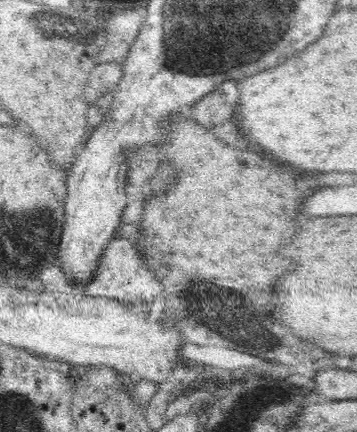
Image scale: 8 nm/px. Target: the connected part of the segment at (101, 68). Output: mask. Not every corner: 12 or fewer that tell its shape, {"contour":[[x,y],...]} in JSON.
{"contour":[[118,62],[99,63],[90,73],[84,98],[95,102],[123,76]]}

